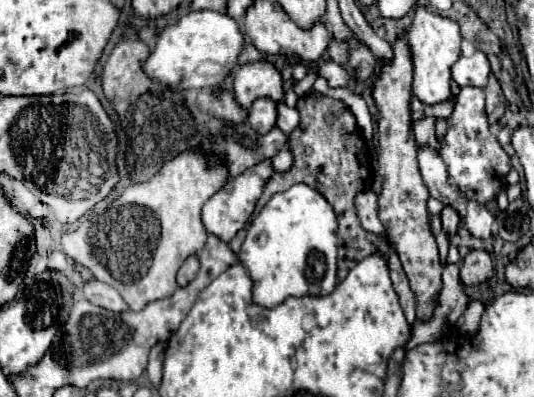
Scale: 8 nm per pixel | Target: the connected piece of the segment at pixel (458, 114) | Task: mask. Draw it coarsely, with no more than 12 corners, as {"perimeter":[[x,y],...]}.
{"perimeter":[[461,88],[441,158],[449,182],[487,202],[509,156],[489,132],[485,94]]}

